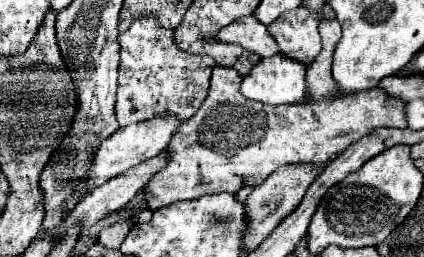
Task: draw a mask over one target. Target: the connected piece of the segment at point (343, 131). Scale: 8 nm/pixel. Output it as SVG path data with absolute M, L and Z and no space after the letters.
M322 19L320 25L320 37L322 37L322 51L306 67L306 85L308 85L308 95L310 103L292 103L292 105L264 105L258 101L250 101L242 97L240 93L240 83L242 75L234 71L232 67L220 67L216 65L212 71L210 79L210 91L208 97L204 99L202 107L194 117L190 117L178 133L170 141L170 153L172 161L168 167L164 167L160 173L156 173L150 183L144 187L146 191L146 201L150 209L160 209L166 205L172 205L176 201L184 199L198 199L202 195L210 193L238 193L242 187L256 187L262 183L268 175L272 175L278 167L290 165L290 163L322 163L326 165L332 161L336 155L340 155L346 147L368 135L370 131L378 127L396 127L404 129L406 127L406 115L404 115L404 103L396 99L388 99L384 91L380 89L370 89L370 91L354 91L354 95L338 95L338 99L330 99L334 95L334 77L330 75L330 63L334 55L334 47L338 45L340 39L340 23L336 19Z

